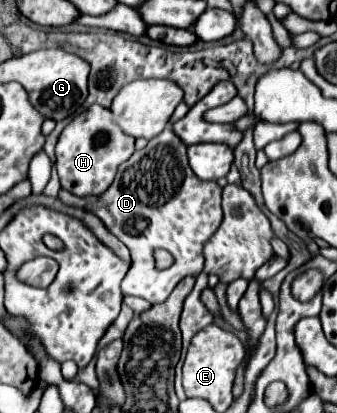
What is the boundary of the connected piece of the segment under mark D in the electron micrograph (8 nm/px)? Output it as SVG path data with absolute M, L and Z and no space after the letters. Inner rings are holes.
M171 127L153 137L145 149L135 151L127 163L119 165L113 185L95 199L81 199L69 191L61 191L59 199L65 205L89 209L105 227L127 245L131 251L131 267L123 279L123 297L141 297L149 303L163 303L175 285L187 277L197 277L203 271L203 245L221 223L221 187L215 181L201 181L187 163L187 145ZM155 249L165 249L173 255L173 265L157 269Z

